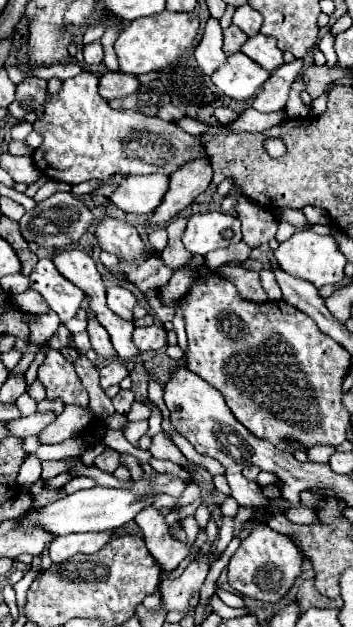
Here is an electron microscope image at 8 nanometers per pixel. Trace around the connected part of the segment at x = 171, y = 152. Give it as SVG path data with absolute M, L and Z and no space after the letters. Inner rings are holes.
M91 72L69 78L63 88L45 104L43 116L33 128L43 134L43 144L33 152L33 162L47 178L67 184L85 180L107 180L113 174L171 174L183 162L207 156L199 144L199 136L191 136L173 122L147 118L131 110L113 110L99 96L99 80Z

